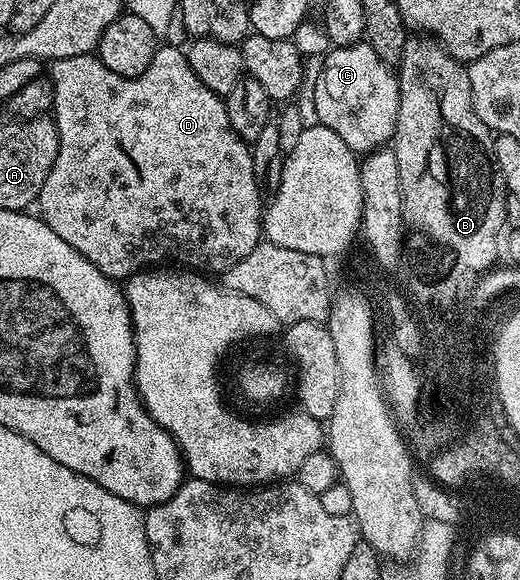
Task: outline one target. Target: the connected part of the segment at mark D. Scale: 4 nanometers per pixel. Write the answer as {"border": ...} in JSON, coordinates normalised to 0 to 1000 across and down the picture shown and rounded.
{"border":[[[306,79],[292,98],[292,112],[285,112],[285,119],[269,126],[269,133],[238,133],[231,126],[215,126],[215,119],[192,107],[181,91],[106,102],[94,116],[92,134],[104,155],[100,203],[112,224],[112,262],[92,298],[92,312],[85,312],[85,326],[77,326],[69,357],[75,357],[71,362],[79,378],[94,388],[100,402],[108,402],[108,409],[131,416],[131,422],[138,422],[146,436],[169,443],[169,450],[177,450],[177,457],[185,457],[192,471],[221,484],[240,484],[275,464],[319,455],[356,457],[383,471],[425,471],[446,464],[454,450],[469,450],[469,443],[477,443],[477,436],[492,429],[508,405],[508,345],[504,347],[506,331],[492,312],[492,298],[485,291],[483,248],[463,240],[454,222],[446,222],[433,169],[408,160],[408,153],[400,153],[400,147],[392,147],[385,133],[369,126],[369,112],[362,112],[358,90],[348,79]]]}

